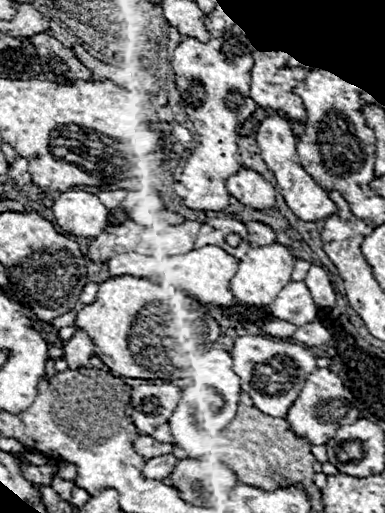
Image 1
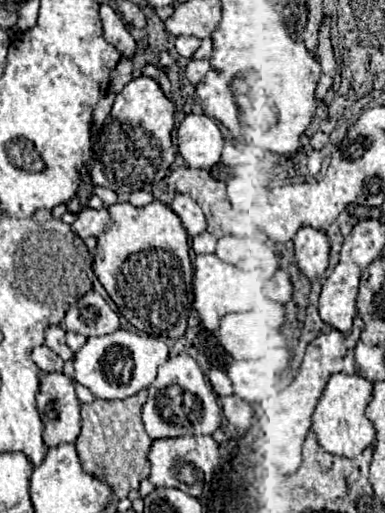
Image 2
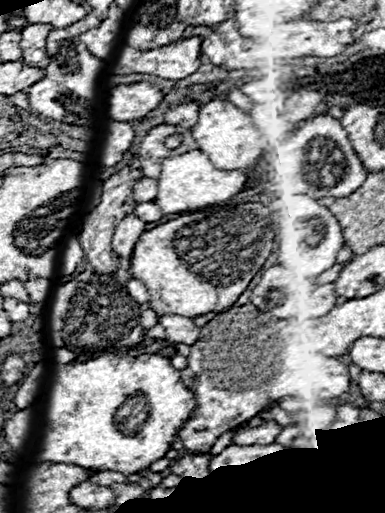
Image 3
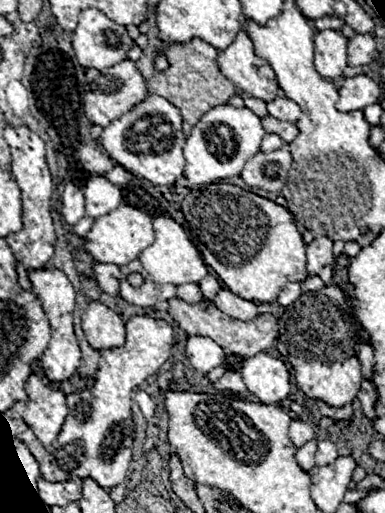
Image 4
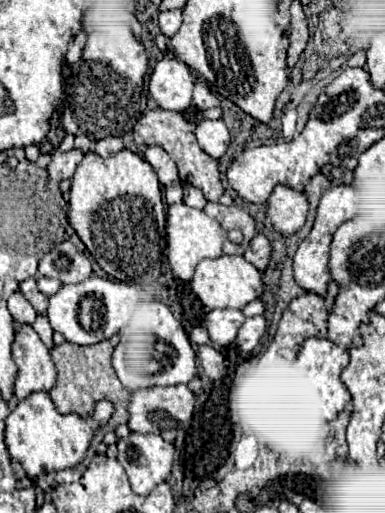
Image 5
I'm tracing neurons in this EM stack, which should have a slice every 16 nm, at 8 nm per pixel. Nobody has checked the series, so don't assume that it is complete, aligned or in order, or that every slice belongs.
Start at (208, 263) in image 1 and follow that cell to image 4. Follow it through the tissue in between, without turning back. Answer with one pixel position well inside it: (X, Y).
(173, 258)

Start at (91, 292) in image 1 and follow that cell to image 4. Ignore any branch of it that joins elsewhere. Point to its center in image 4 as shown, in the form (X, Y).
(288, 293)

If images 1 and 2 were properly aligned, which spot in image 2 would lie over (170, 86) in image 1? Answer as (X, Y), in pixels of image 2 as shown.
(344, 126)

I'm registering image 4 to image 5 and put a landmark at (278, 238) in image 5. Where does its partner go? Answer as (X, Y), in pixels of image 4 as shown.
(96, 299)

